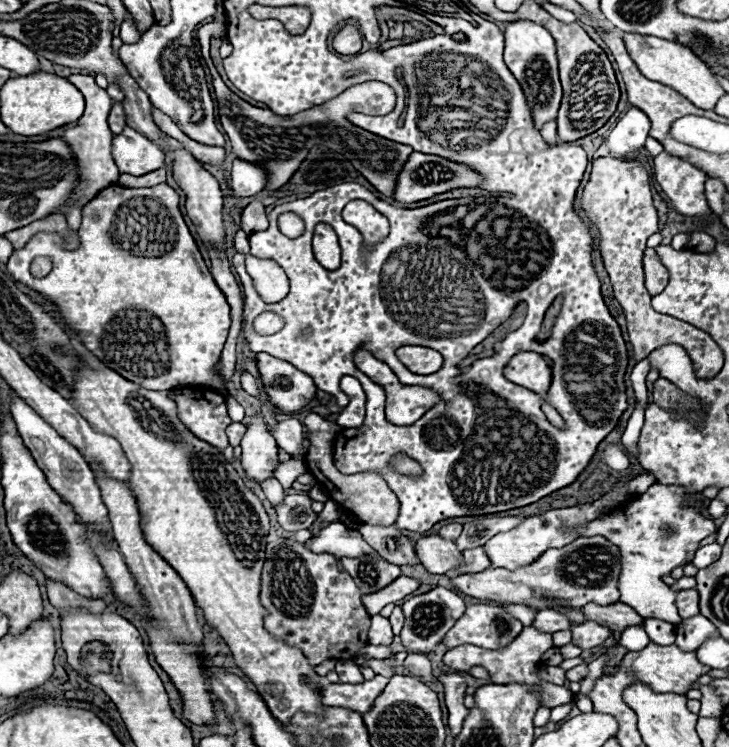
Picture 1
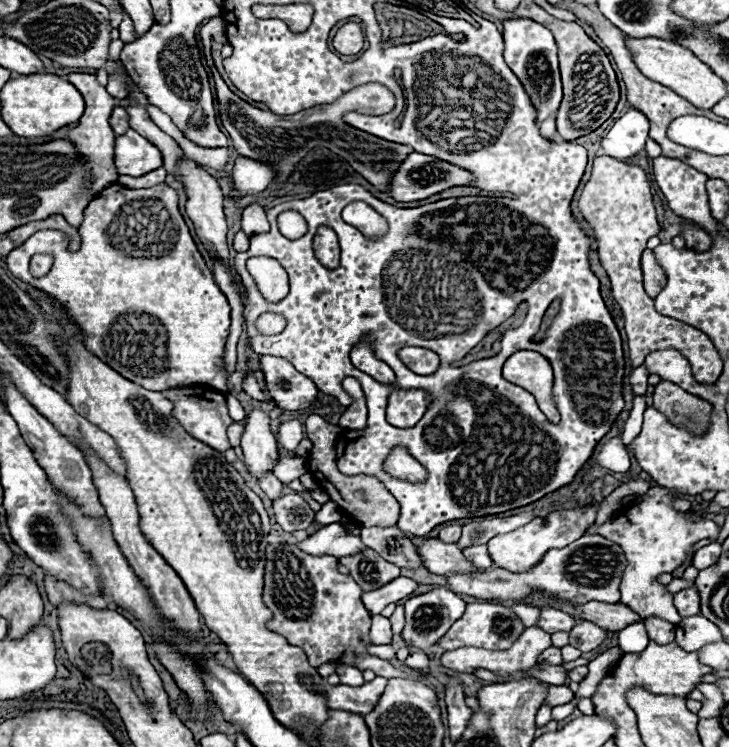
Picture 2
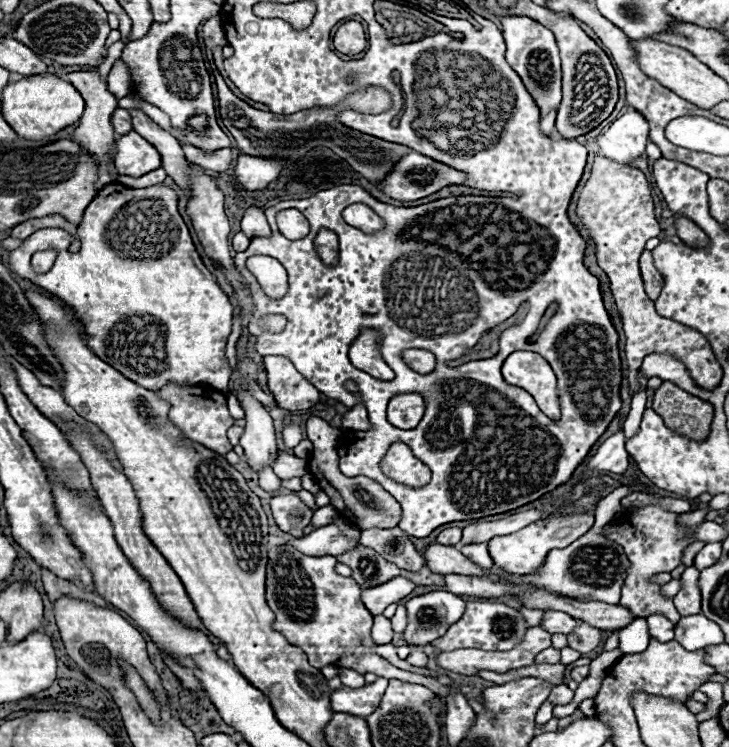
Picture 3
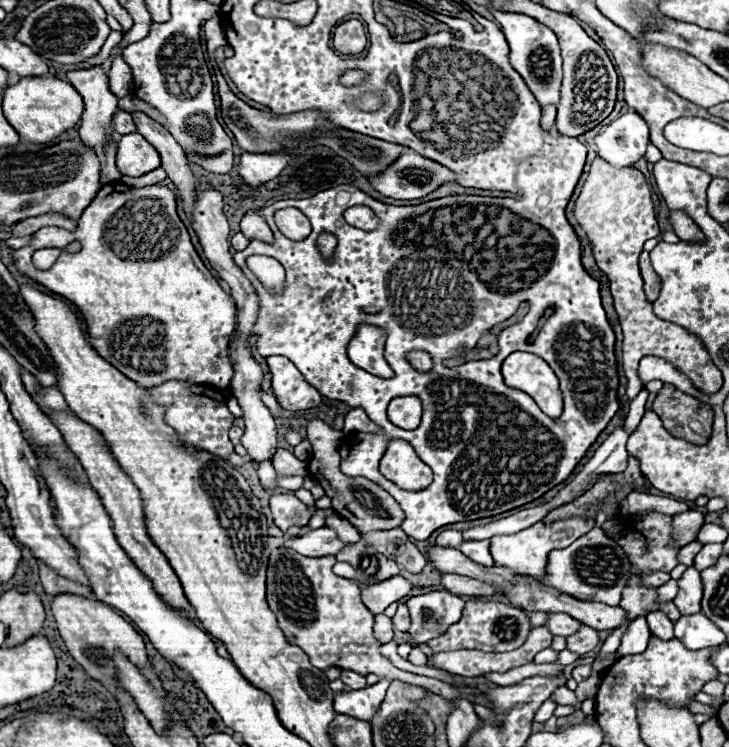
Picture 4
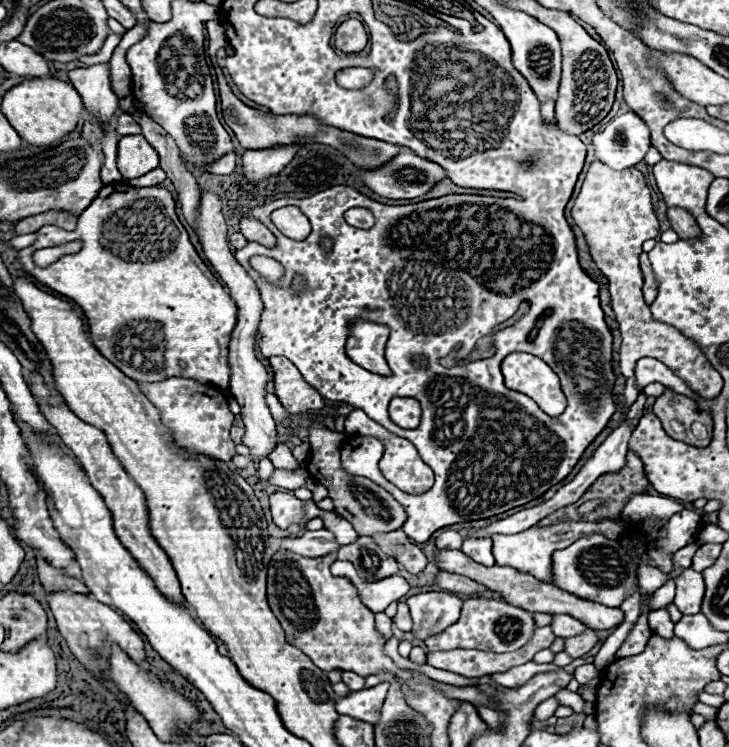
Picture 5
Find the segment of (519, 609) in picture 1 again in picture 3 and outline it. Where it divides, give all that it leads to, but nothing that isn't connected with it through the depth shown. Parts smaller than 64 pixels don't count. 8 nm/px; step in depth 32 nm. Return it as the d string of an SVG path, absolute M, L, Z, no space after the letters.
M522 606L518 610L524 614L528 626L538 626L544 620L544 612L542 610L530 610L530 608L522 608Z

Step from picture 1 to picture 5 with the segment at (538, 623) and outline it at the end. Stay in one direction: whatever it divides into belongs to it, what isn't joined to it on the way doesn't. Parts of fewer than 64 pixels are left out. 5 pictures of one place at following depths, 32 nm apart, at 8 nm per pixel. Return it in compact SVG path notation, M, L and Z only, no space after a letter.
M558 614L552 620L552 630L556 636L560 638L570 638L570 636L578 636L580 632L586 632L586 624L582 624L580 620L568 616L568 614Z

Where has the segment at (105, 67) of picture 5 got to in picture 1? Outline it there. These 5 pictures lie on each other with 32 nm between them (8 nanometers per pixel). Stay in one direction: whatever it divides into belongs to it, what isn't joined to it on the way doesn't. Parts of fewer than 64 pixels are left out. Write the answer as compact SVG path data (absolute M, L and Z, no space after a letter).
M70 74L68 82L72 82L86 98L86 110L82 114L82 118L78 120L78 124L70 130L64 132L62 140L70 144L74 158L78 160L80 168L116 168L114 160L112 160L112 138L114 134L108 128L108 114L110 114L110 104L116 104L104 88L100 88L94 80L94 76L82 76L82 74Z

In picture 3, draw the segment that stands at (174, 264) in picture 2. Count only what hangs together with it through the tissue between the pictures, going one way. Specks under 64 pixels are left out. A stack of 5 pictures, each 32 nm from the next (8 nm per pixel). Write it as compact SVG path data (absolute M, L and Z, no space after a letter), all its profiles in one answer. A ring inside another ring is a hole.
M112 182L98 192L98 196L86 208L82 222L78 224L76 238L82 240L80 252L72 254L66 250L66 246L74 240L72 234L58 228L46 228L34 232L20 248L10 252L10 268L18 276L42 286L72 306L84 324L88 346L136 384L148 390L162 388L168 382L208 384L226 392L232 368L226 360L224 348L232 332L234 306L196 251L176 206L178 196L168 186L158 184L148 188L126 188L118 182ZM32 248L52 248L58 252L58 258L48 272L34 274L30 266ZM136 316L152 316L152 320L134 320Z

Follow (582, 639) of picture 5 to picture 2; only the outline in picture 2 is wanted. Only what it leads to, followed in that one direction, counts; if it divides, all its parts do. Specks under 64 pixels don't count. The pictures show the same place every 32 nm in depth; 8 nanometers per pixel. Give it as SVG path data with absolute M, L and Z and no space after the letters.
M580 622L570 632L570 644L580 652L590 652L606 640L606 630L594 626L592 622Z

